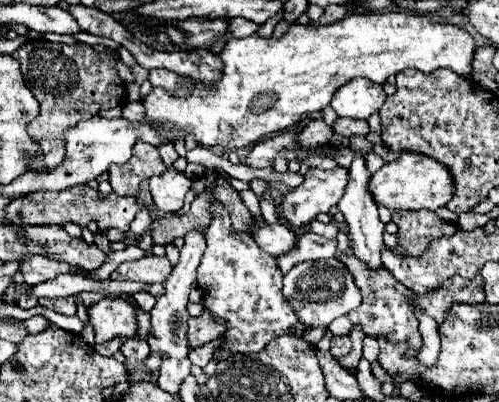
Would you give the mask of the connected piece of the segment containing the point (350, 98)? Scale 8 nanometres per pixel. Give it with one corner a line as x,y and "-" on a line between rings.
358,78
354,82
346,82
346,86
338,88
330,106
338,116
348,118
370,118
374,112
382,108
386,94
382,86
374,82
366,82
366,78

